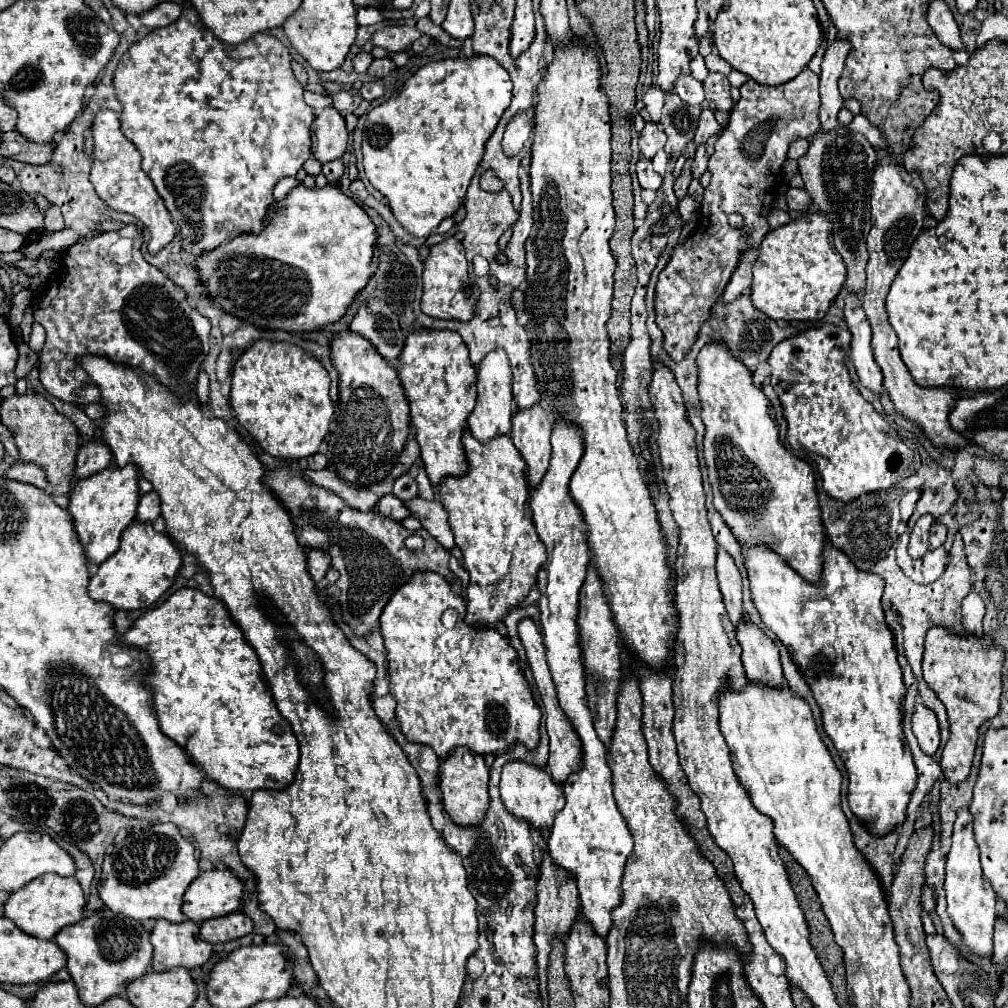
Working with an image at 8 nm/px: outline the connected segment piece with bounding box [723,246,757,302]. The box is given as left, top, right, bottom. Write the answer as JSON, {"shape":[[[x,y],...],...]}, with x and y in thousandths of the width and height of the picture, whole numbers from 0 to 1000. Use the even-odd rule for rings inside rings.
{"shape":[[[745,244],[733,256],[733,262],[731,262],[731,266],[729,266],[729,270],[727,270],[727,274],[725,274],[719,290],[717,290],[717,298],[719,300],[727,300],[731,294],[735,294],[737,290],[743,288],[745,278],[747,278],[745,264],[747,264],[749,258],[751,258],[751,244]]]}

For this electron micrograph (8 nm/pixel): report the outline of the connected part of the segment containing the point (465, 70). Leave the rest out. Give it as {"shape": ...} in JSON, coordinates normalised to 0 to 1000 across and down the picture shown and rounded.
{"shape":[[[487,56],[441,58],[418,65],[400,87],[370,107],[362,117],[360,167],[364,179],[386,198],[386,206],[396,222],[410,234],[426,234],[438,218],[449,214],[461,198],[463,185],[479,157],[479,147],[491,131],[495,117],[507,101],[507,77]]]}

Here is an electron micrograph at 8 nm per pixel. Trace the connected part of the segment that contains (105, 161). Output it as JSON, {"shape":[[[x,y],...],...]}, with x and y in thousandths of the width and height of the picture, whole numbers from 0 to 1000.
{"shape":[[[98,109],[90,123],[92,131],[92,167],[90,167],[90,183],[94,185],[94,190],[100,198],[108,202],[108,206],[118,210],[128,210],[136,218],[140,218],[150,228],[150,240],[148,250],[156,252],[164,242],[168,242],[176,230],[174,222],[170,220],[170,214],[162,202],[162,196],[156,192],[152,181],[144,175],[140,169],[140,153],[138,149],[120,133],[118,129],[118,113],[112,109]]]}

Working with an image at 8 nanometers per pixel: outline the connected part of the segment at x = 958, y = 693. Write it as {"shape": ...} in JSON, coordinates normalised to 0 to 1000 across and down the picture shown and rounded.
{"shape":[[[924,623],[924,627],[920,627],[916,675],[939,702],[943,730],[936,742],[932,758],[941,778],[953,778],[961,770],[969,738],[969,724],[975,716],[991,708],[993,661],[995,645],[985,639],[981,643],[975,643],[975,633],[947,629],[943,631],[943,627],[939,627],[938,623]]]}

